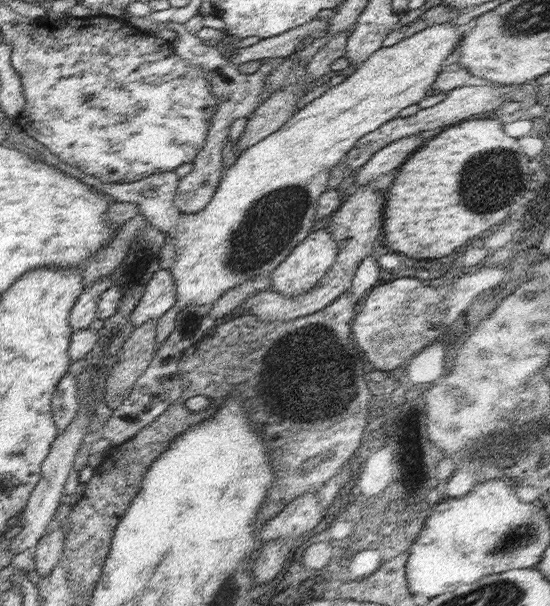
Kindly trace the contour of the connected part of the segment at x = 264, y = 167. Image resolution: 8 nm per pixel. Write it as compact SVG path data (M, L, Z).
M452 21L431 25L423 31L402 39L390 47L381 47L367 61L356 66L355 72L339 85L329 88L326 93L313 99L281 126L275 133L248 147L240 153L233 165L224 170L215 195L204 210L194 214L180 212L171 203L171 183L177 183L175 170L153 174L141 181L131 183L103 183L93 175L83 173L77 167L63 163L50 151L38 151L48 165L53 165L73 177L77 177L102 193L108 193L117 202L133 202L140 207L152 226L172 237L176 260L169 270L177 286L177 309L189 305L213 304L225 292L255 277L272 273L279 264L316 228L316 209L321 194L328 189L331 168L341 162L348 151L371 131L375 131L389 120L399 116L399 112L424 99L431 89L441 63L449 57L459 43L460 32Z

